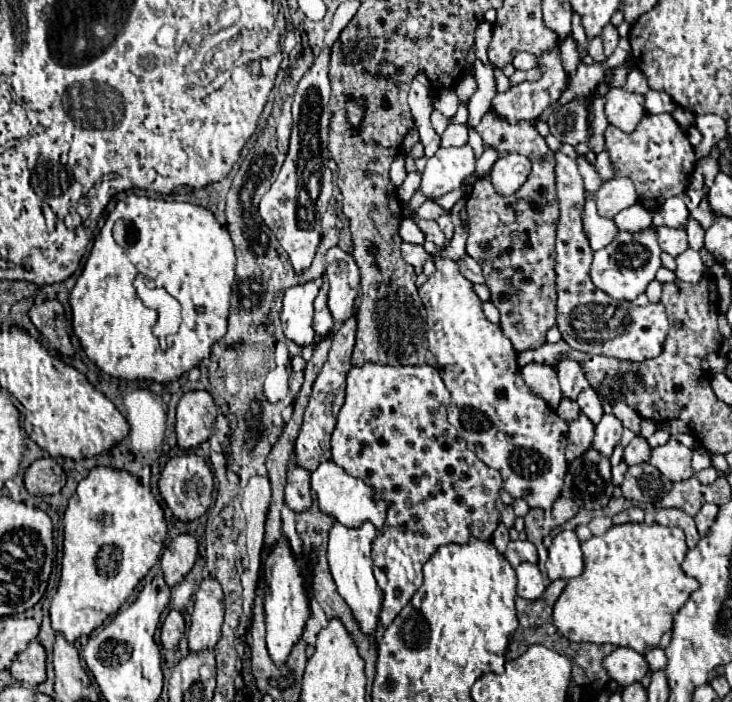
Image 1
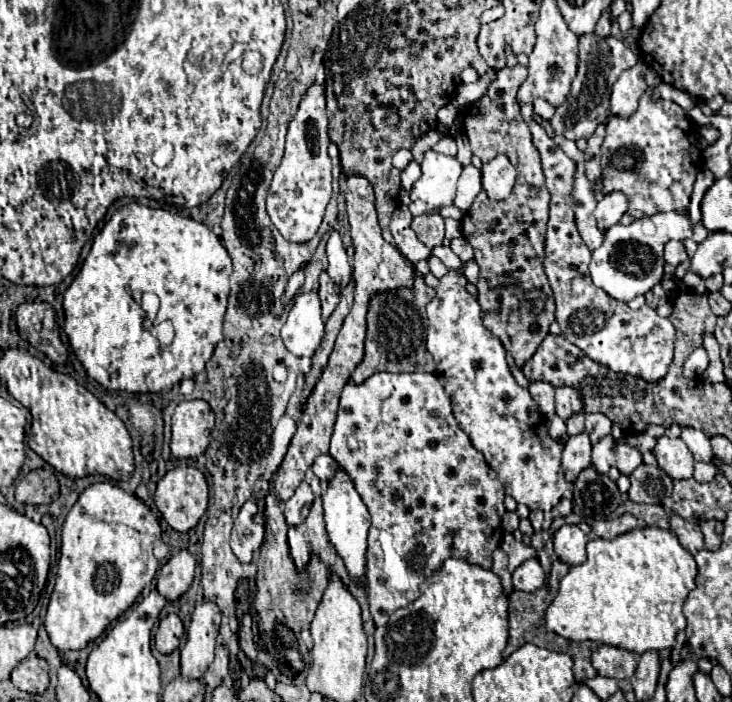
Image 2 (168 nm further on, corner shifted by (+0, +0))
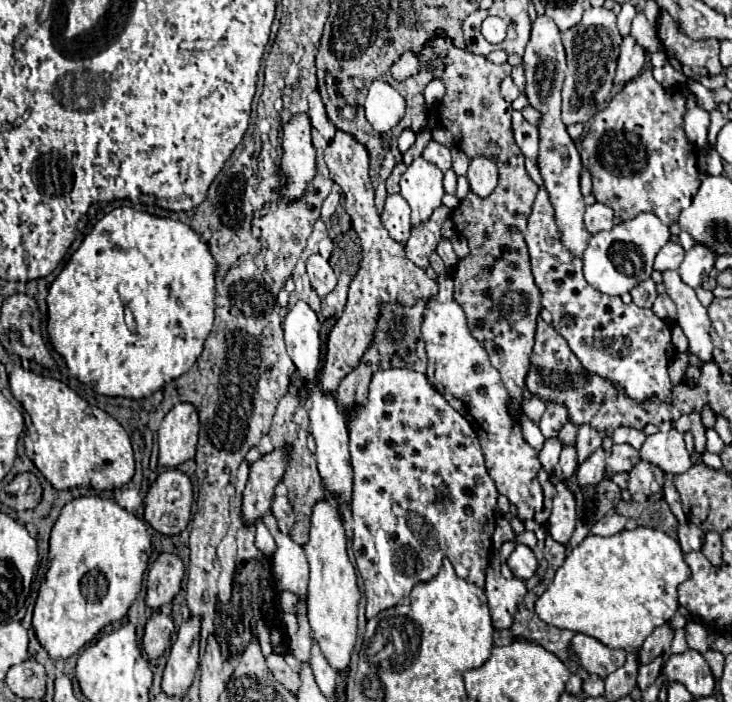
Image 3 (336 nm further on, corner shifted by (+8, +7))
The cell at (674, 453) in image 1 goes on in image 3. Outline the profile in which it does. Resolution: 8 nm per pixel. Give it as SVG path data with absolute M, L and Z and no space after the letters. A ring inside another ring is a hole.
M676 428L648 436L640 448L640 458L658 466L666 474L684 474L692 466L682 434Z

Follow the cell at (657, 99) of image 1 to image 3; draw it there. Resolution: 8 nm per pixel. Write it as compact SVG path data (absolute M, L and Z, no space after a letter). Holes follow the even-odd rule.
M683 84L681 86L682 91L686 94L686 120L684 120L684 130L690 138L692 144L696 146L704 146L706 144L706 132L708 132L708 126L710 126L710 114L702 108L696 108L694 104L694 98L690 96L693 94L689 88Z

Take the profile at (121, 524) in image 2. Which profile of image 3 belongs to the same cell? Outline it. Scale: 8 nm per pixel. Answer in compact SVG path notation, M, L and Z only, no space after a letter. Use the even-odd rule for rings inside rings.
M80 496L62 508L50 532L50 566L44 582L40 584L32 620L36 638L52 660L66 660L74 656L82 646L94 640L104 626L126 616L130 604L136 600L142 588L142 578L148 568L150 552L152 544L146 524L138 520L132 512L120 508L116 500L102 496Z

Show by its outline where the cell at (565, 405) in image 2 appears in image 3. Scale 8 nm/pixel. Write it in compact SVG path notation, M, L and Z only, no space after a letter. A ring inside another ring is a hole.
M550 402L550 404L546 406L546 412L544 412L542 420L540 420L540 430L542 430L542 434L544 434L546 438L554 438L554 436L558 436L560 428L562 428L566 422L568 422L568 412L566 412L566 408L564 408L562 404Z

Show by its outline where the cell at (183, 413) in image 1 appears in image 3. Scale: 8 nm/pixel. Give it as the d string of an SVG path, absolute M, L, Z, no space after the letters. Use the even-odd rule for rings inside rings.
M176 404L160 424L160 464L176 468L194 458L198 444L198 412L192 404Z

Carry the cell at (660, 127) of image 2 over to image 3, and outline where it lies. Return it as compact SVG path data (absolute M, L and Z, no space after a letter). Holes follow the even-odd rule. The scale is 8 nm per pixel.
M644 68L636 78L624 84L624 88L594 116L588 134L582 138L580 154L584 168L592 174L594 198L614 210L620 220L632 220L640 212L656 214L666 226L674 224L684 208L690 206L698 186L700 170L696 166L696 148L684 132L686 94L682 90L666 90L652 76L650 68Z

